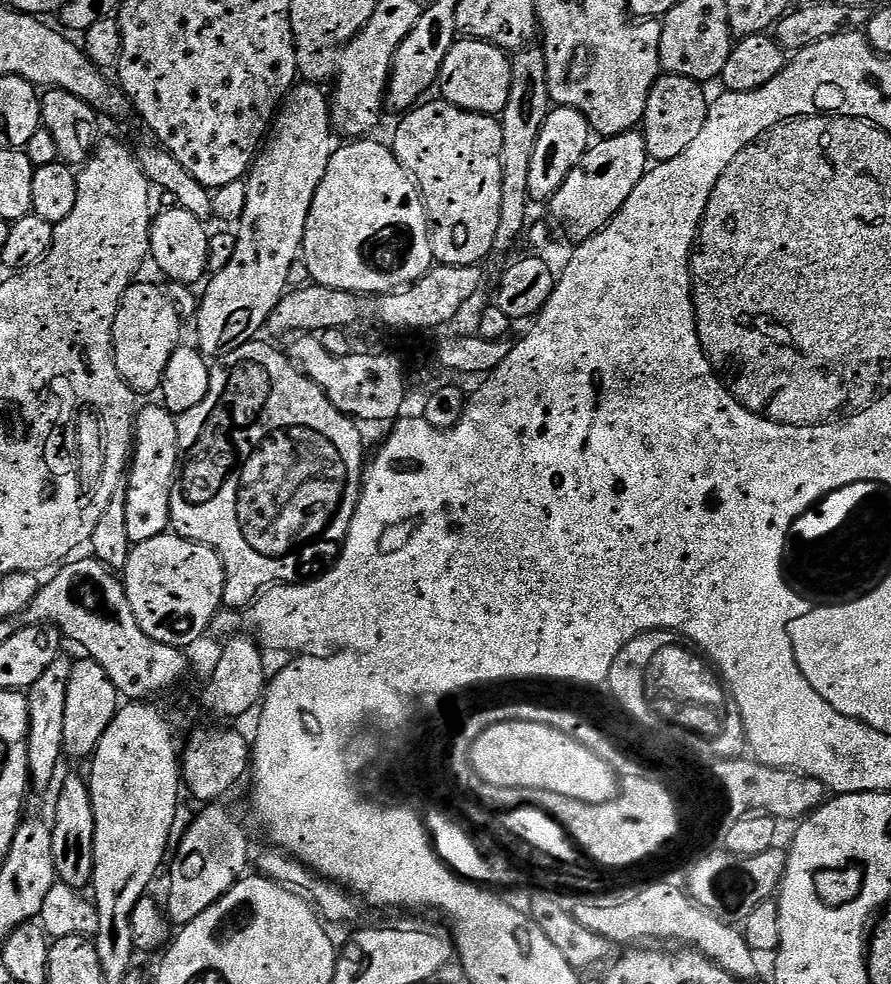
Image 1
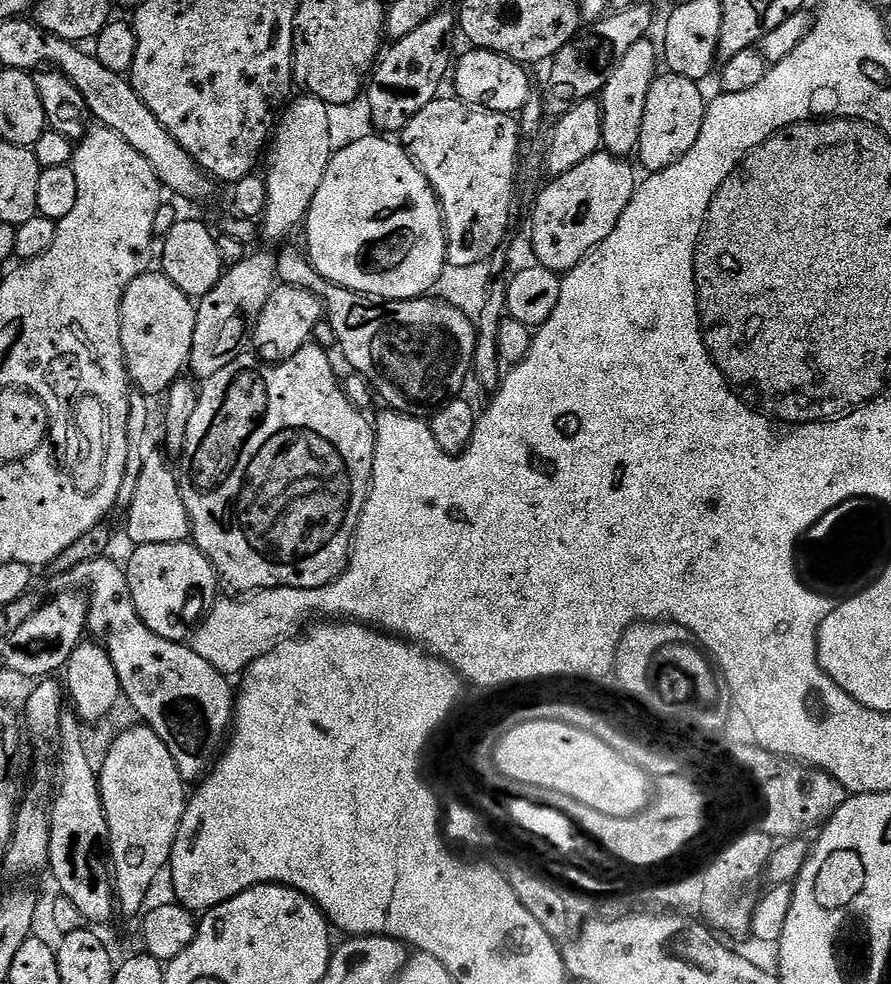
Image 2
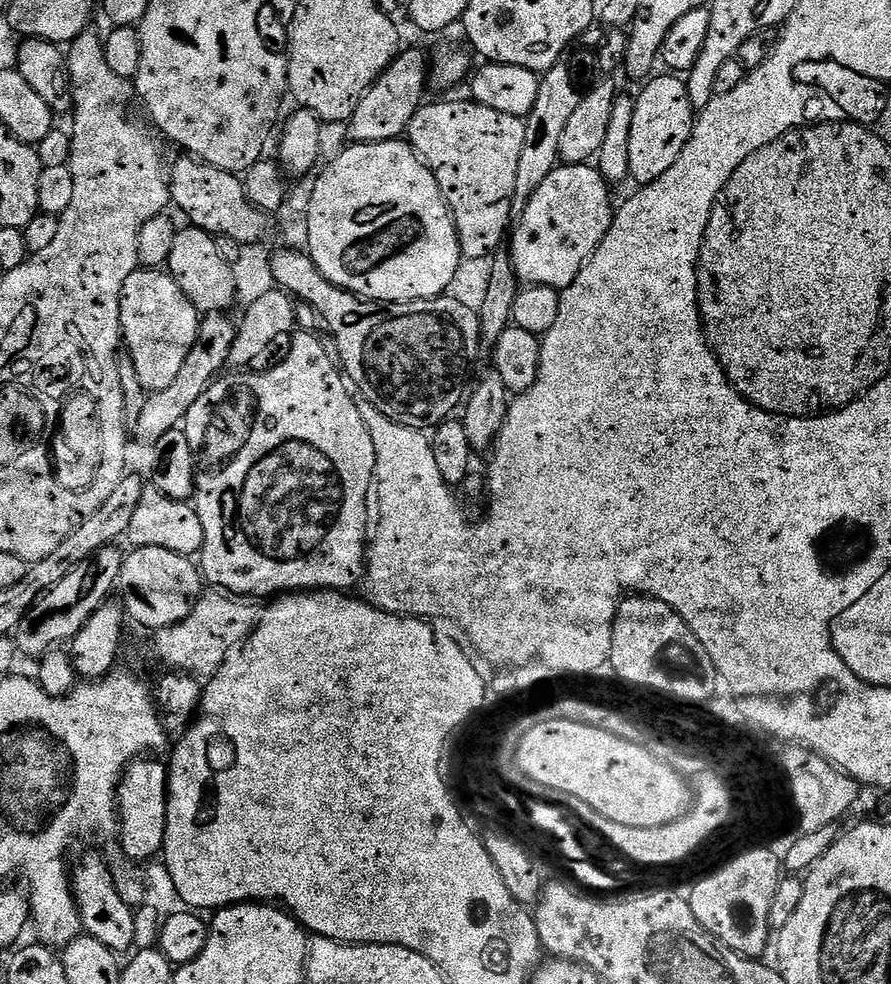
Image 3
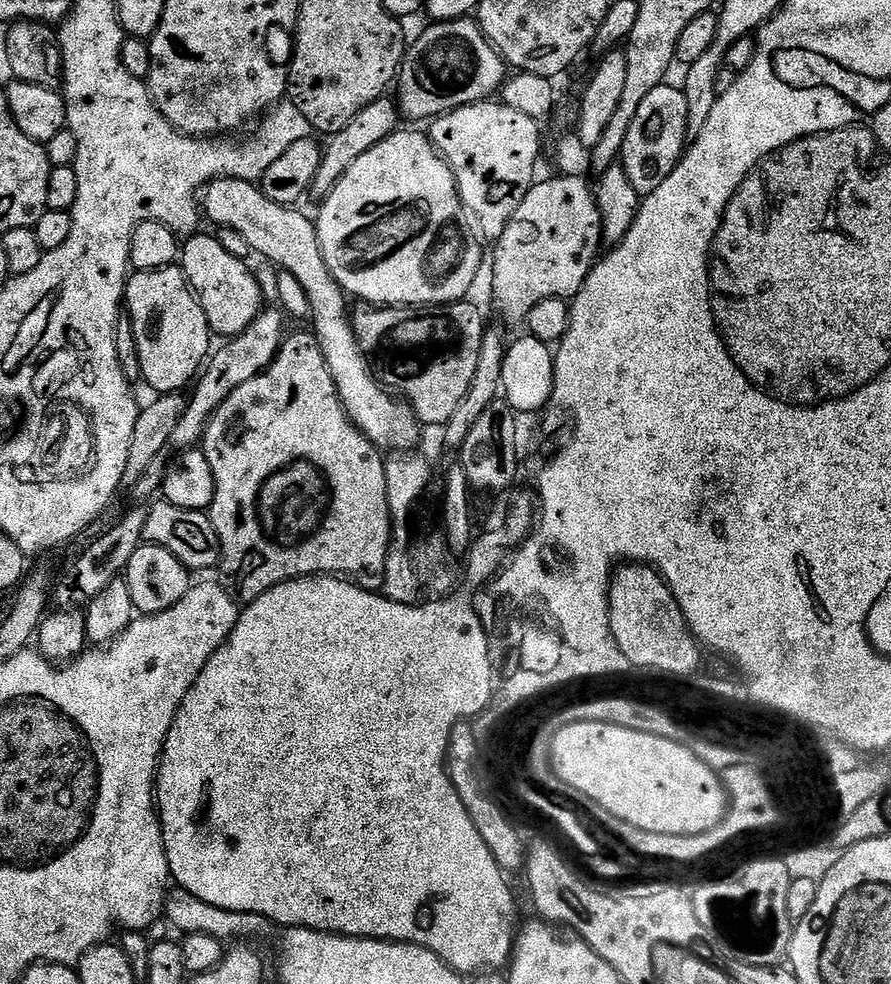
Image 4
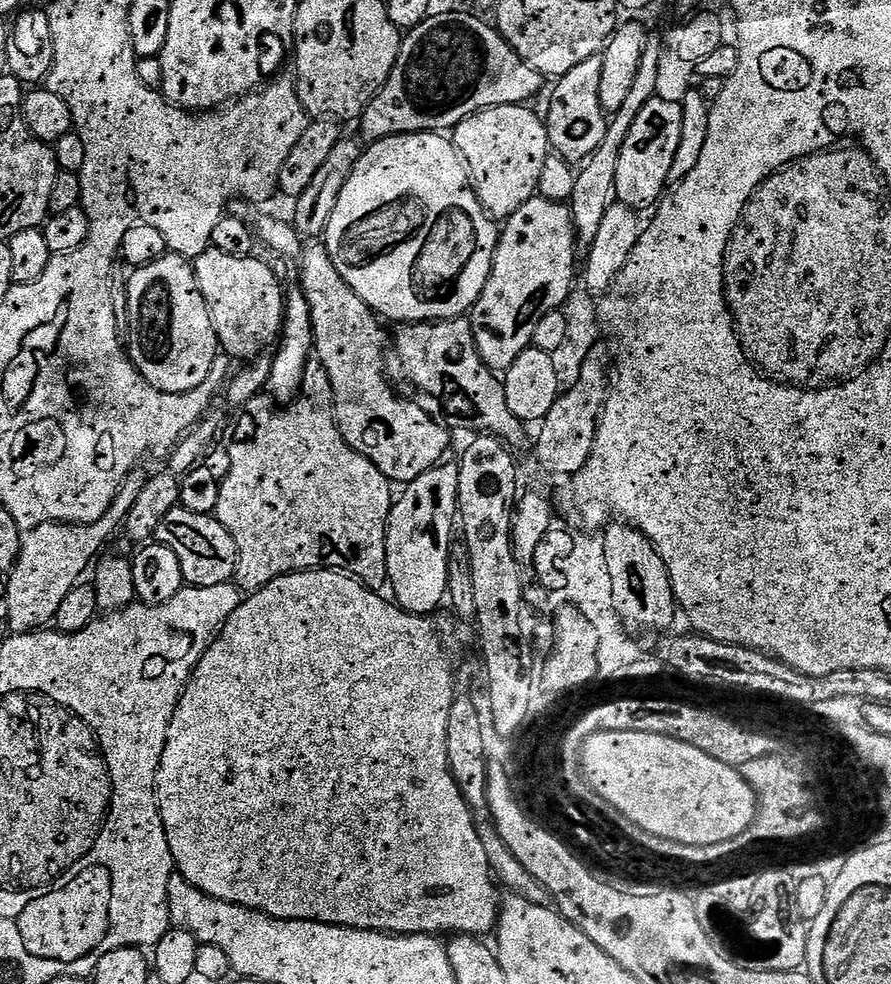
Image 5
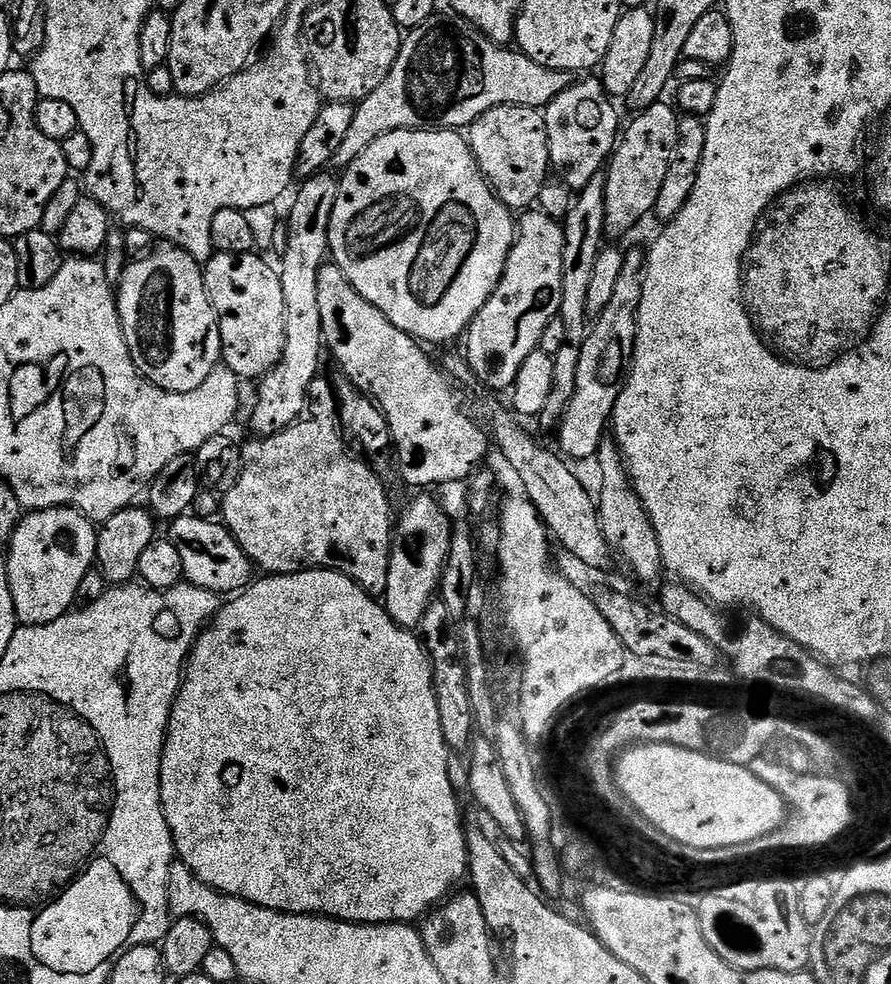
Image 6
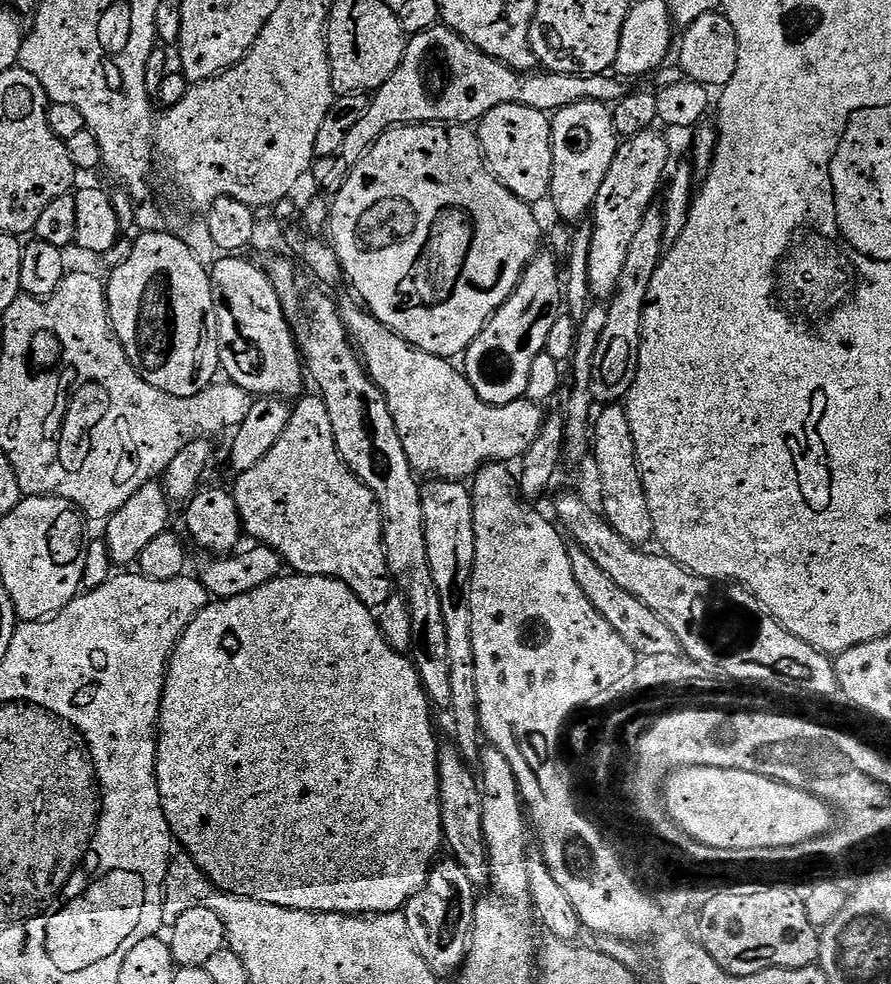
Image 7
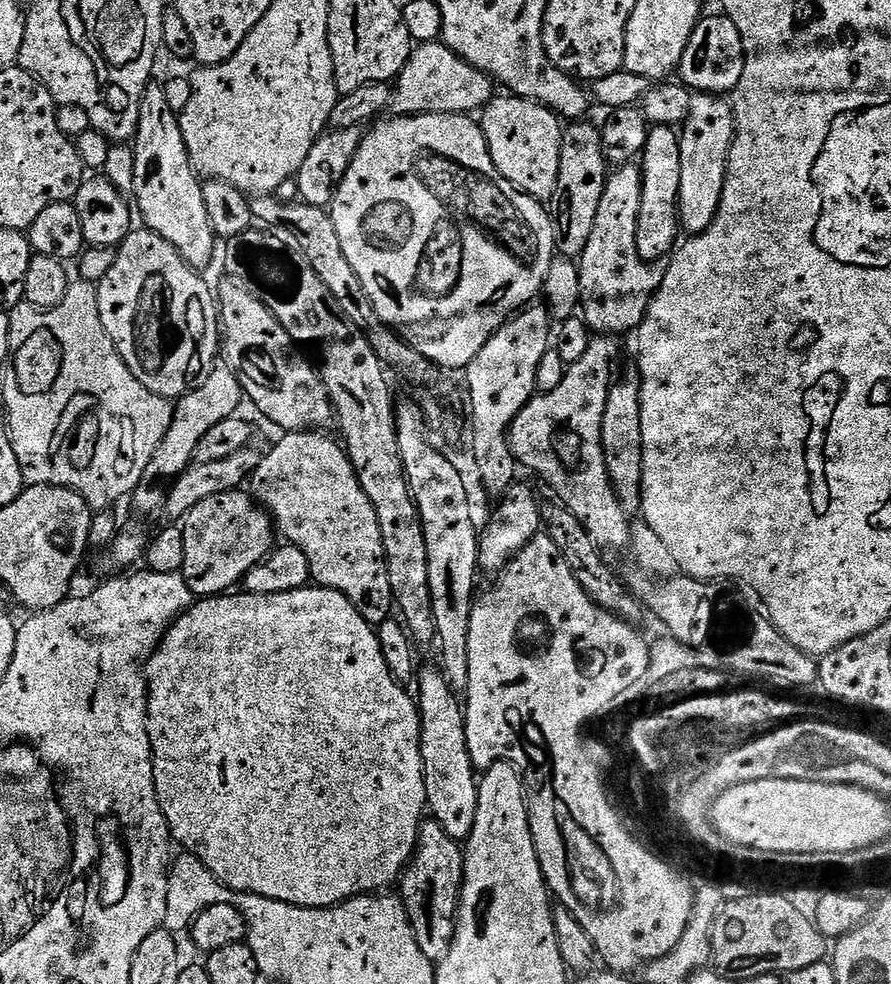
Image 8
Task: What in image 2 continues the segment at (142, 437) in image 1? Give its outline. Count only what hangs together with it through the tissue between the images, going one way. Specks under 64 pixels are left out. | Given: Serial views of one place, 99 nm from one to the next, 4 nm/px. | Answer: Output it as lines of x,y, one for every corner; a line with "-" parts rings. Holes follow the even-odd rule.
152,451
145,455
133,504
126,511
128,536
136,546
142,544
183,544
189,539
192,531
188,511
182,502
177,473
174,468
168,465
169,457
161,455

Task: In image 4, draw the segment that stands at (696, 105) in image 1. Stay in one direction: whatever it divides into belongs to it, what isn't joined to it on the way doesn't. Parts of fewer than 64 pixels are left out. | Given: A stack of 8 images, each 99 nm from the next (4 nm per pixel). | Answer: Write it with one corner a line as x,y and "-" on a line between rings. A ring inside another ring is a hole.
671,83
660,84
638,106
638,114
634,114
634,122
630,122
630,130
626,134
626,142
620,151
619,163
626,170
626,178
630,178
630,186
640,197
646,197
675,170
686,152
687,106
686,98
679,87
671,88

